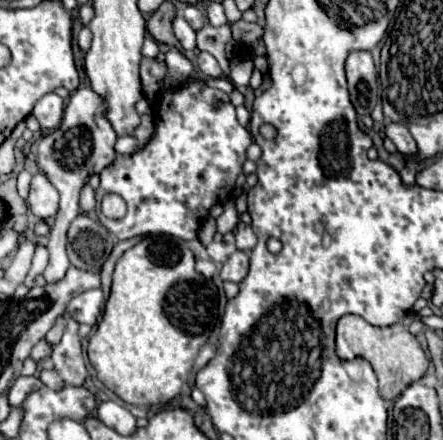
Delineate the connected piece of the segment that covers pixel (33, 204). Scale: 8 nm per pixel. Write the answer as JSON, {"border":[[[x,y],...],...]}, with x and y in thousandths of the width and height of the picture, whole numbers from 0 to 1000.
{"border":[[[93,391],[74,400],[65,450],[61,450],[61,468],[88,500],[111,500],[115,491],[129,486],[133,436],[106,409],[106,400],[97,400]]]}

